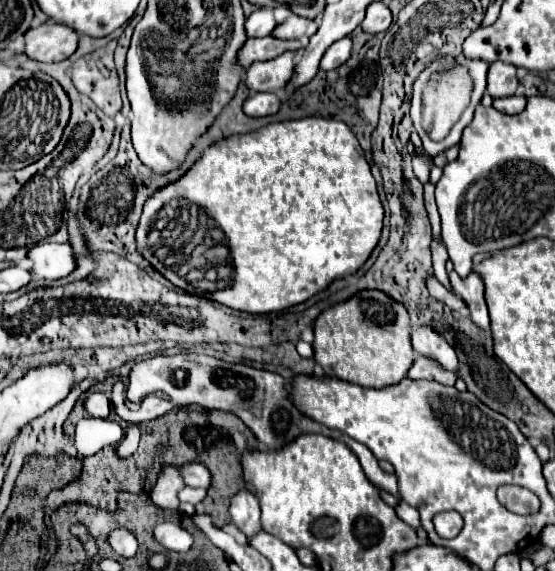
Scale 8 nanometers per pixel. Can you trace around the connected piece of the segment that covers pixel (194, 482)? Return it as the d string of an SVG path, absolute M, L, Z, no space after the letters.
M185 464L181 470L181 478L185 486L195 486L195 488L209 488L211 482L209 470L203 468L201 464Z

